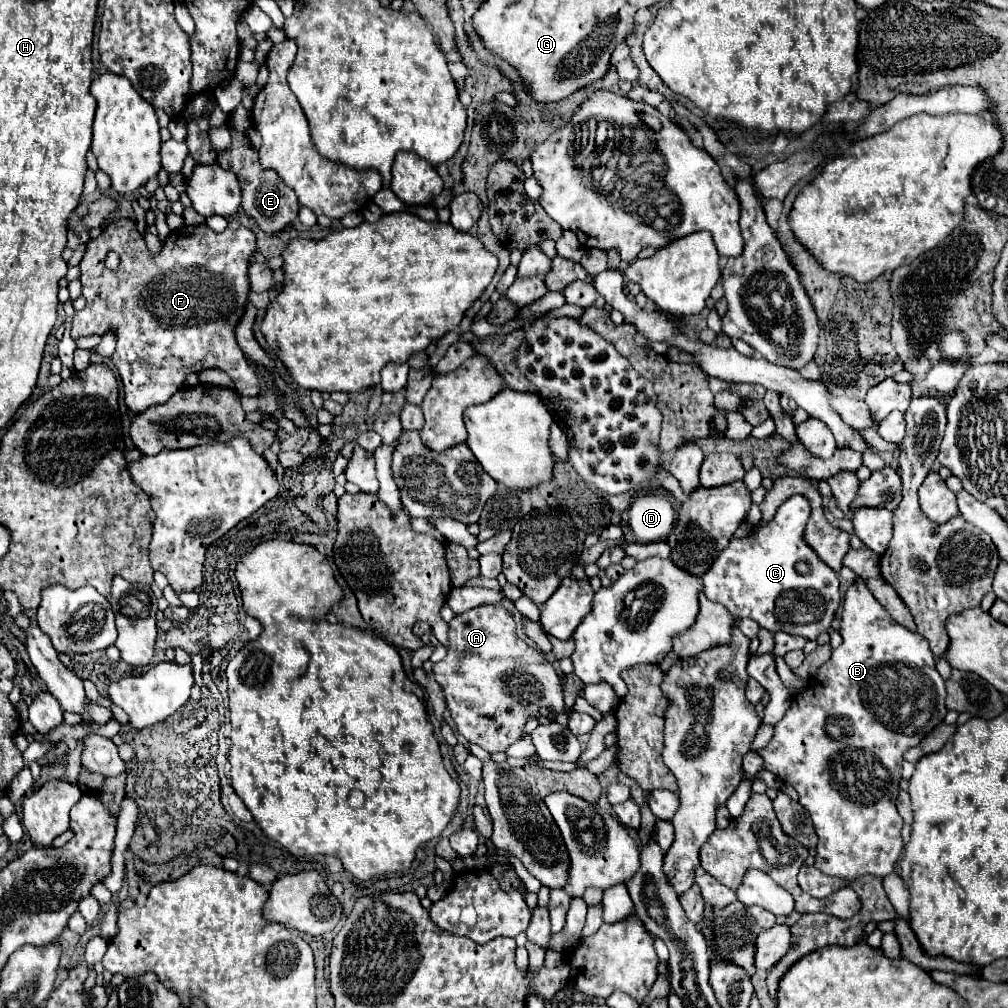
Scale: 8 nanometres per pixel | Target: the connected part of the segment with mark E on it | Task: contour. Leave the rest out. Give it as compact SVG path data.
M237 106L233 110L233 114L229 116L227 126L233 132L233 144L231 144L229 152L223 152L217 156L217 162L225 170L235 172L235 176L241 184L241 192L243 192L241 206L255 220L255 224L267 234L289 226L293 220L297 220L297 212L299 212L297 194L283 182L283 178L275 170L267 170L259 164L259 152L253 146L249 146L249 140L245 136L245 128L249 128L249 112L243 106Z

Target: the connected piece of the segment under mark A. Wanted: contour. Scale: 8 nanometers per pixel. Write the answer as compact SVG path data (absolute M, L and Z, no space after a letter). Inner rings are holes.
M487 604L465 614L455 614L449 622L449 652L441 662L433 664L433 674L445 692L447 708L459 734L489 754L505 752L509 744L519 740L525 724L537 718L541 708L555 714L565 708L555 668L539 648L519 638L517 624L503 606ZM521 674L527 674L527 704L515 704L513 696L517 690L515 676Z

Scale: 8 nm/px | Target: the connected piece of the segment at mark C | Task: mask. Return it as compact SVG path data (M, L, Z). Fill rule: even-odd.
M793 494L777 508L769 522L757 524L743 538L731 538L723 554L701 576L705 596L727 606L735 618L753 618L769 632L787 632L807 640L827 632L841 604L839 578L805 540L809 514L809 500Z

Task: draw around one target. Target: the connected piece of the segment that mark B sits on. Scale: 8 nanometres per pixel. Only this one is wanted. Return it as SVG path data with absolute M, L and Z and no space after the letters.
M865 580L855 582L857 584L847 590L843 600L839 630L843 644L833 650L831 660L817 670L811 684L799 696L793 696L789 710L775 724L773 740L759 750L763 766L791 784L799 792L799 802L811 814L819 836L815 866L823 874L847 882L867 874L885 878L895 870L903 850L903 818L895 808L903 752L917 746L917 742L939 726L947 714L945 682L935 668L929 642L917 632L905 630L893 622L887 610L873 598Z

